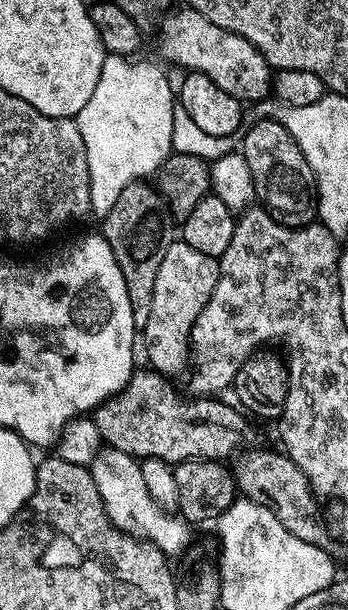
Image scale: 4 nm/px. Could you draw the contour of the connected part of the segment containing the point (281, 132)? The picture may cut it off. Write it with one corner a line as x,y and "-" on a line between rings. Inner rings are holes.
257,120
245,134
239,146
240,154
251,168
251,180
255,184
257,202
279,224
308,226
315,218
315,187
313,173
284,125
279,120

